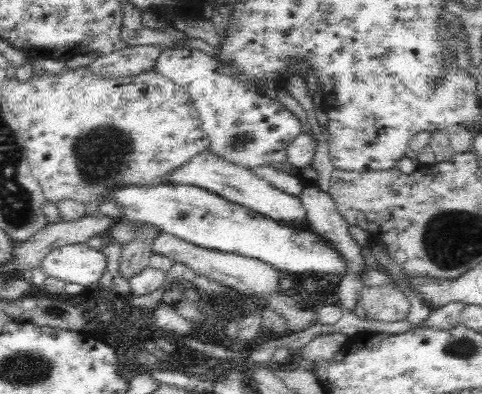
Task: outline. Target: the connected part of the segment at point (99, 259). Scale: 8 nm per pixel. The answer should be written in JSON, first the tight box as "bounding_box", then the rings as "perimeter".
{"bounding_box":[38,243,106,290],"perimeter":[[[74,243],[50,251],[44,255],[38,267],[48,278],[56,278],[64,283],[80,283],[92,290],[106,269],[104,256],[85,243]]]}

